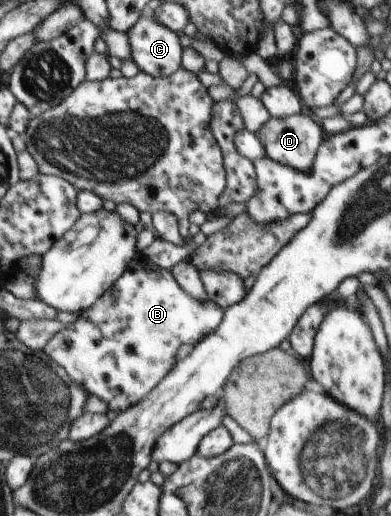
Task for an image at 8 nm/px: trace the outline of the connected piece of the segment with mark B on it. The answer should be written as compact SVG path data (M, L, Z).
M140 254L128 263L126 271L116 279L112 288L88 311L79 313L74 323L66 324L62 331L58 331L46 343L43 351L86 393L106 401L106 415L114 417L149 395L174 368L178 349L186 343L198 344L206 335L218 329L224 316L225 310L218 307L216 301L194 299L178 285L171 270L151 264Z

